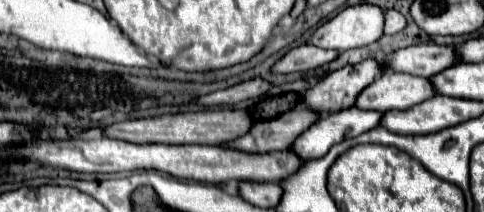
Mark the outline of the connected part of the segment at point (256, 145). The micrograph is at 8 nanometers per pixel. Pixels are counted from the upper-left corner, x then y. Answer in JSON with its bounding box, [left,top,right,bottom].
[221,106,319,154]

